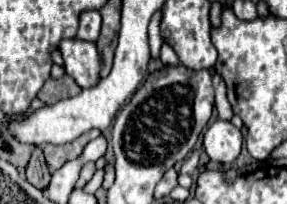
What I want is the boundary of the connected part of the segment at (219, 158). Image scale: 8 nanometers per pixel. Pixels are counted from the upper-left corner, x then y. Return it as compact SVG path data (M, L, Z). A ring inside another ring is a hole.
M214 121L204 133L204 151L206 155L220 163L230 165L236 161L242 149L242 133L230 121Z

